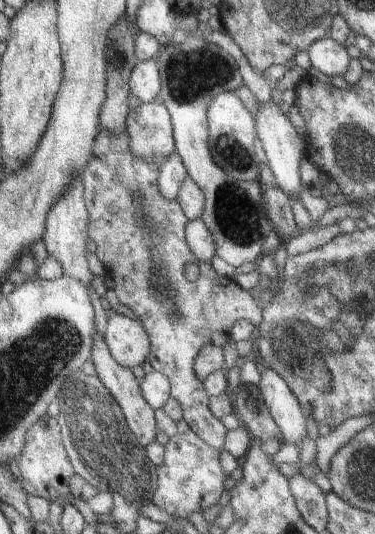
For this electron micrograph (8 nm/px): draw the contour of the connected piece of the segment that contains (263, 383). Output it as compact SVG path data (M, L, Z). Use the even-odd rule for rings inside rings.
M267 368L258 383L264 404L279 431L289 444L299 445L307 436L307 417L295 394L277 371Z

